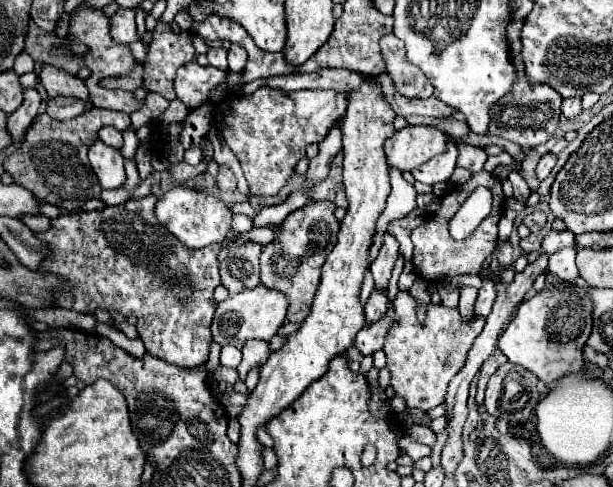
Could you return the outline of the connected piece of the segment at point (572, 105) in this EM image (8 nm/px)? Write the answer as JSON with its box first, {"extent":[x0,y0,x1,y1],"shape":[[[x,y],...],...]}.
{"extent":[561,97,581,119],"shape":[[[569,97],[569,99],[563,99],[561,113],[563,113],[567,119],[577,117],[577,115],[581,113],[581,97]]]}

